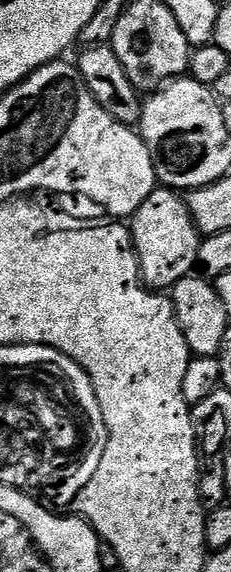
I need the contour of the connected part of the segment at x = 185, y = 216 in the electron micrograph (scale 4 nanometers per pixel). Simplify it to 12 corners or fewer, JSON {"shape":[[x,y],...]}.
{"shape":[[154,188],[131,231],[150,289],[198,267],[203,237],[180,191]]}

